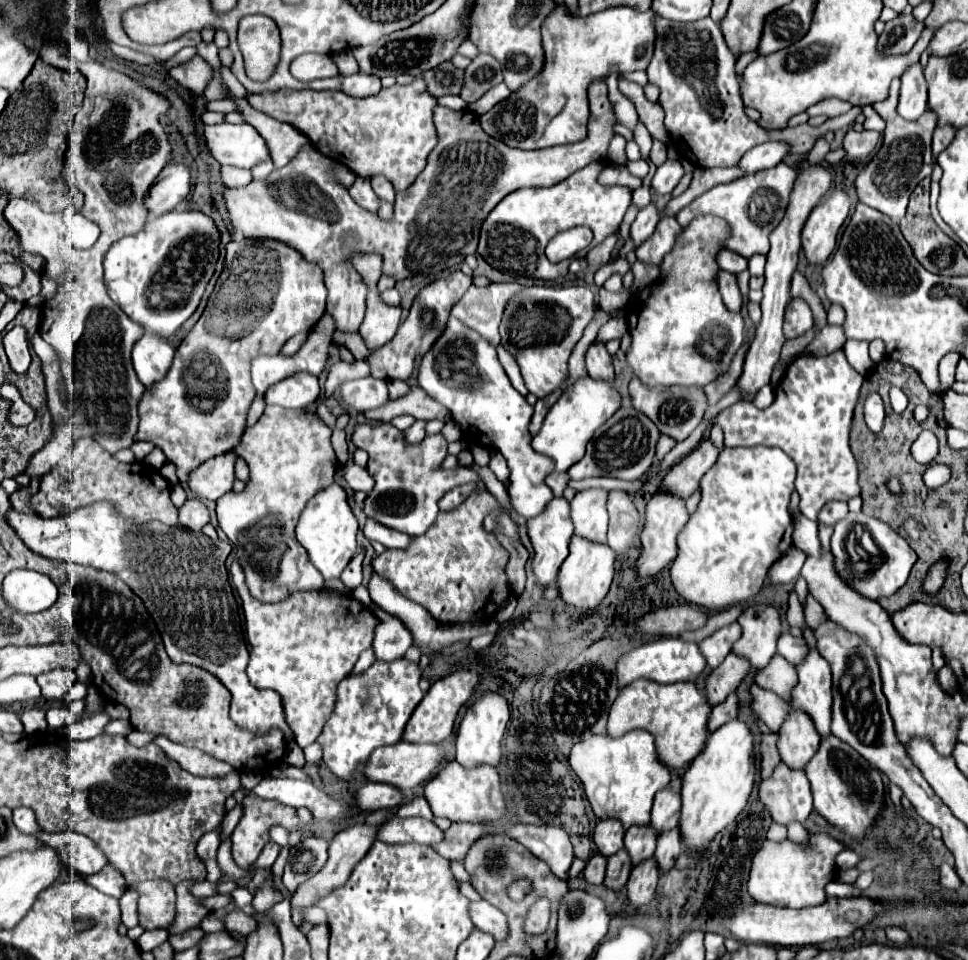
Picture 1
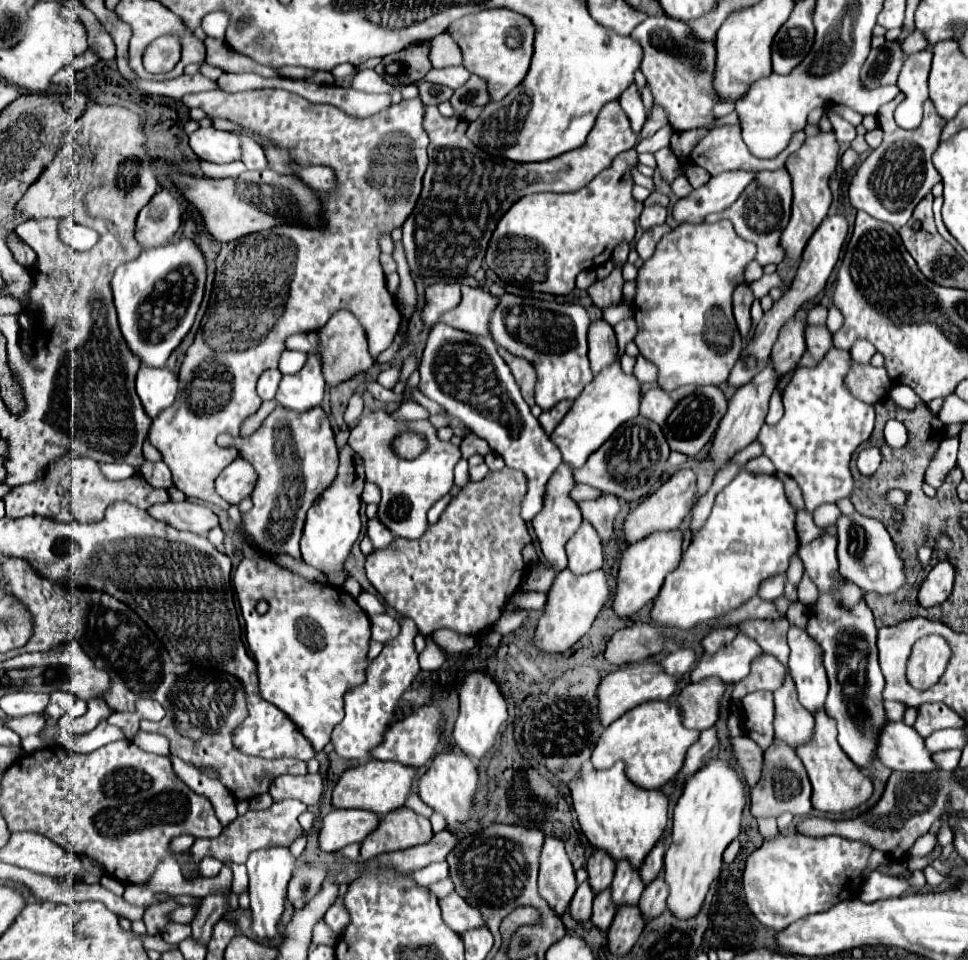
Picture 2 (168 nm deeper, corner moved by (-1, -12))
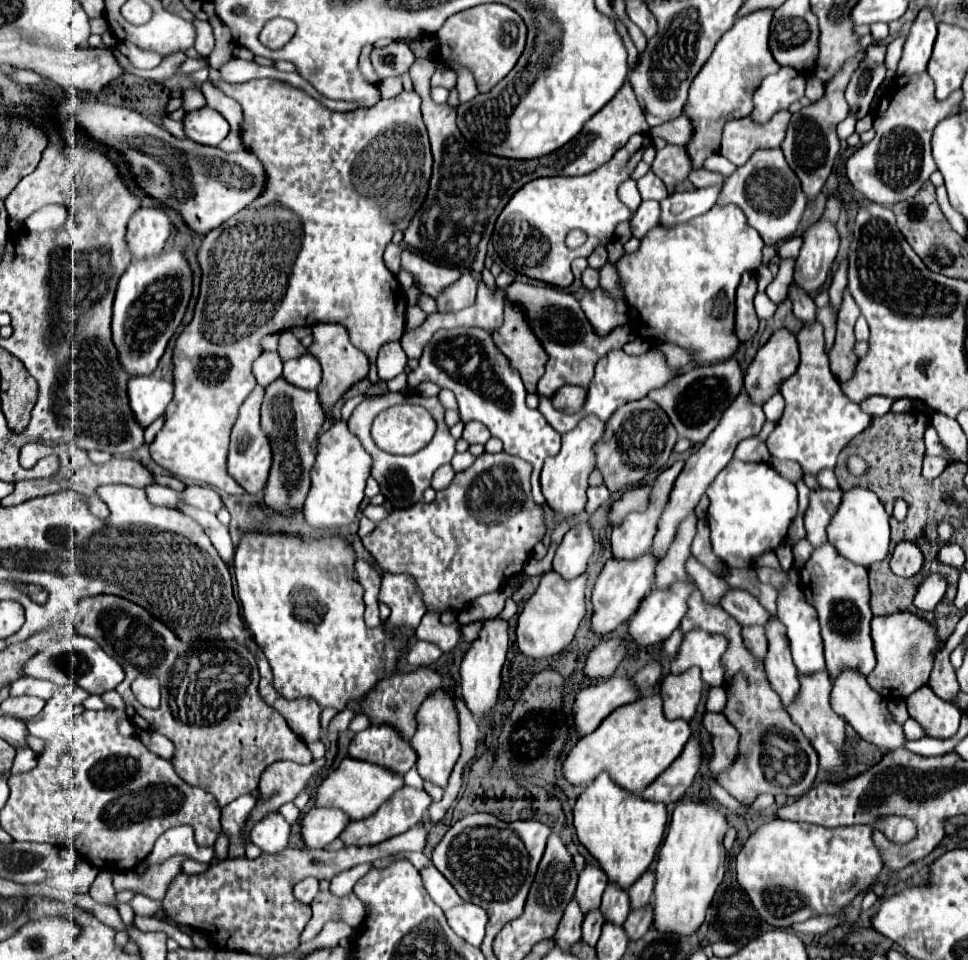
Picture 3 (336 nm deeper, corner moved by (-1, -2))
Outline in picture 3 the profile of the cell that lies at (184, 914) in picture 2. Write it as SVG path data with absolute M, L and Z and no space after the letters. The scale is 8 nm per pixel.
M135 895L129 901L129 905L133 907L135 915L155 915L155 913L161 911L161 901L153 901L153 899L145 897L145 895Z

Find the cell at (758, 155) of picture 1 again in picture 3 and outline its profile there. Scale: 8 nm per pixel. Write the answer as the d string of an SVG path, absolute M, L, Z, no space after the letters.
M713 185L713 187L705 187L705 189L697 189L691 193L673 193L669 197L665 197L661 201L661 221L659 225L681 225L687 223L689 219L707 213L715 201L717 201L717 193L719 193L721 185Z

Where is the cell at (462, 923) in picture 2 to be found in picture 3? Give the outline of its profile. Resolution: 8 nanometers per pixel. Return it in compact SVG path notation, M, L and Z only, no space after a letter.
M431 863L425 865L419 873L421 873L421 877L423 877L423 887L427 889L427 893L431 895L431 899L433 899L443 911L447 911L451 905L463 903L461 897L455 893L453 885L451 885Z

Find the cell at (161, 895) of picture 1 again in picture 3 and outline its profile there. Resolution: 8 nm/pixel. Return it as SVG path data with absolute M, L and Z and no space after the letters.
M173 857L167 859L161 865L149 867L143 875L137 875L135 871L123 871L123 873L113 873L113 887L115 891L133 891L141 893L145 897L151 897L155 901L161 901L165 897L167 885L175 875L181 873L181 863L185 857Z

